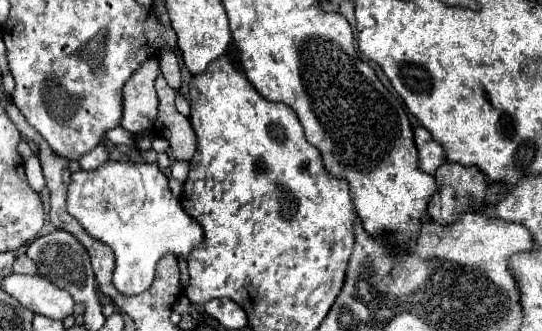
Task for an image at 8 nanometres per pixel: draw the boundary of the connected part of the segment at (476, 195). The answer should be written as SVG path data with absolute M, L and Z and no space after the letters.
M444 162L434 174L438 184L436 194L430 198L428 216L443 226L452 224L472 206L484 202L486 176L476 166L462 166Z

